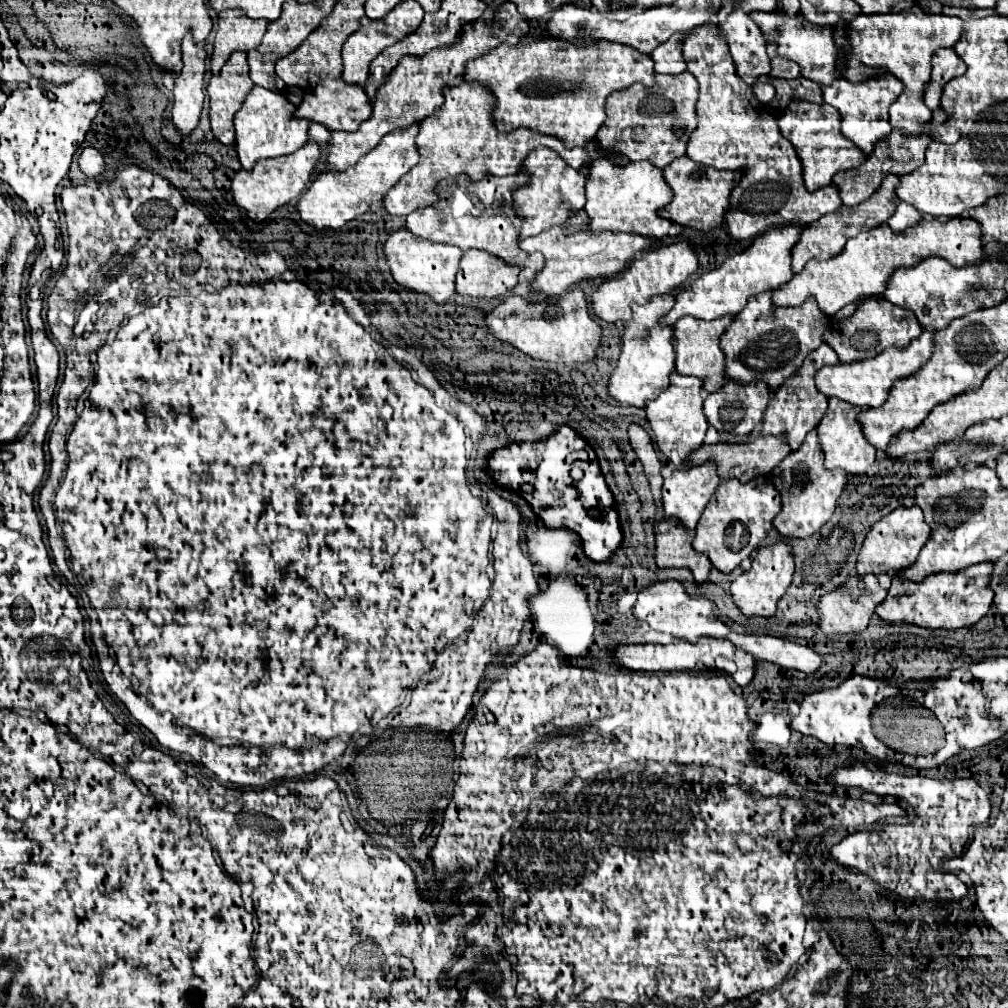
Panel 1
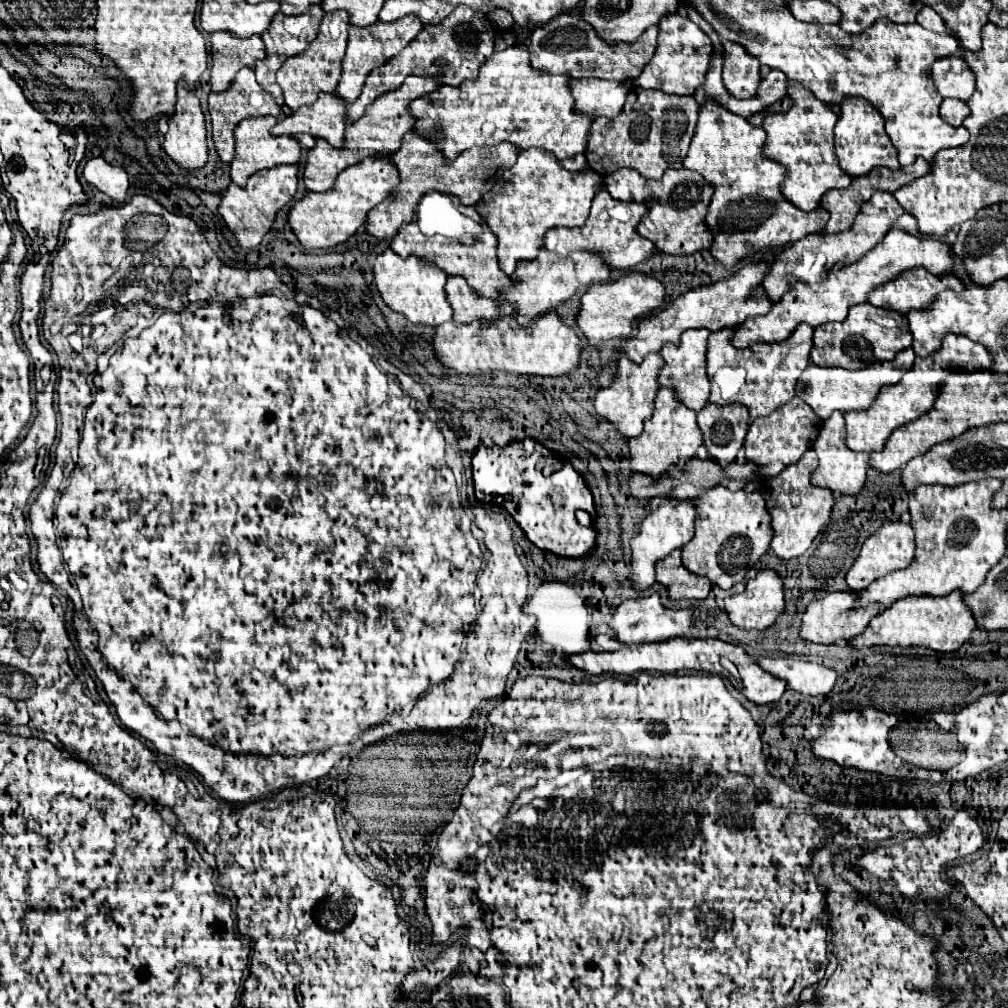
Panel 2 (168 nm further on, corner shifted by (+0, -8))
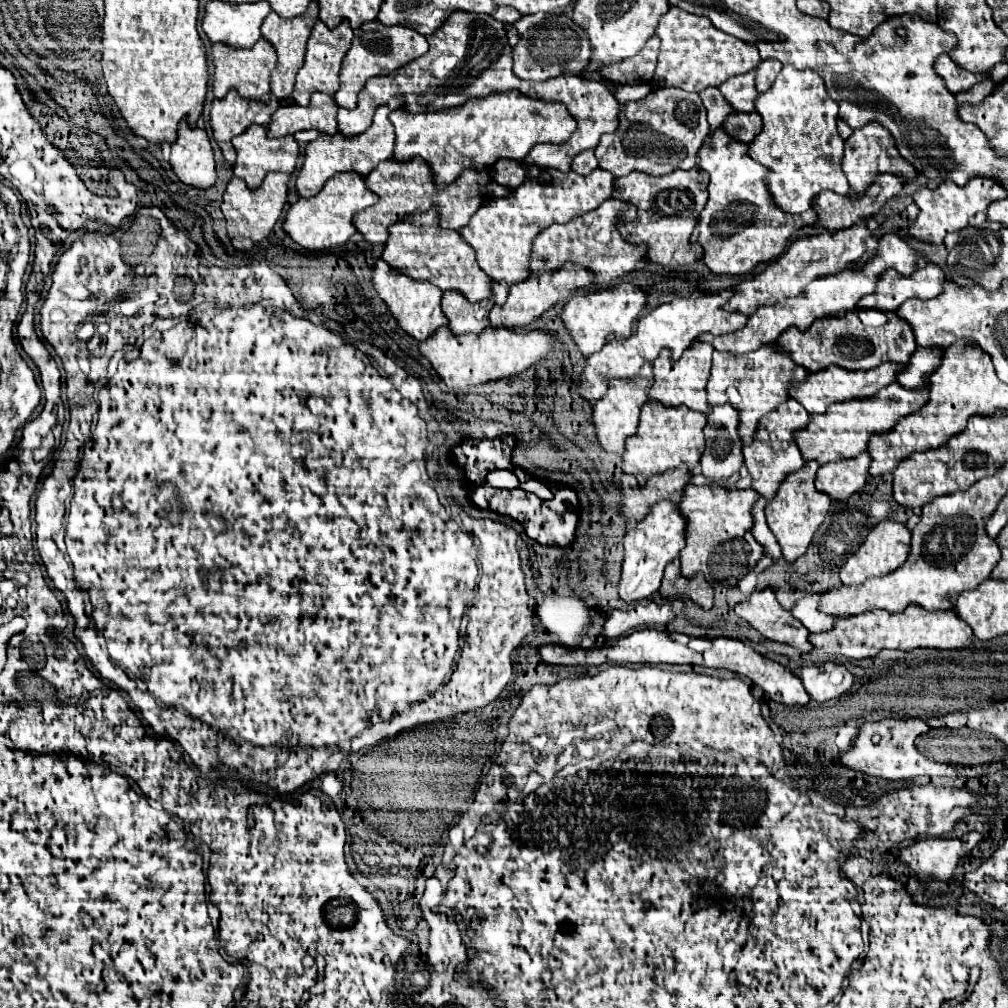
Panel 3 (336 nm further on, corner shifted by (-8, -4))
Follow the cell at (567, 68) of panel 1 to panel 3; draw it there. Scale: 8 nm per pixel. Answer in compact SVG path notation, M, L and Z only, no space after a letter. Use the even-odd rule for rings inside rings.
M516 91L470 99L466 105L446 111L414 115L404 109L396 109L390 113L390 121L396 133L392 157L396 161L408 161L414 157L426 161L438 189L456 181L466 169L484 171L502 157L522 161L536 143L564 143L576 127L566 105L542 103Z

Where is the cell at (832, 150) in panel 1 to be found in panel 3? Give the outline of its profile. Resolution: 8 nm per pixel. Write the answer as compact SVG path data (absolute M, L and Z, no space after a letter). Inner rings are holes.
M786 65L776 77L774 85L766 93L760 93L756 101L756 111L762 117L762 133L754 137L754 141L748 147L748 153L750 157L754 157L754 161L770 169L770 177L766 177L766 189L774 197L774 203L778 205L778 209L792 215L804 213L806 209L810 209L812 199L824 189L830 189L842 195L848 193L848 179L840 167L842 155L844 155L844 141L836 129L838 103L826 93L826 85L822 77L818 77L818 73L814 73L812 69L798 71Z

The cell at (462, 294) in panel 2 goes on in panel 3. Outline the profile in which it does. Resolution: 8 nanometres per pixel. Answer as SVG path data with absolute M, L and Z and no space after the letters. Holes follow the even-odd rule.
M458 291L442 293L442 311L448 317L448 329L456 335L480 333L488 325L488 311L492 301L484 299L480 303L468 303Z

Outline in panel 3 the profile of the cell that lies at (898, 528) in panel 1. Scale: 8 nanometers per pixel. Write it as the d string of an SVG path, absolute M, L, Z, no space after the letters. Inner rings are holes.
M880 521L864 539L864 543L860 545L860 549L856 553L852 553L846 563L840 567L840 581L844 585L858 585L870 577L882 577L886 573L892 573L894 569L898 569L906 557L910 553L910 531L896 521Z

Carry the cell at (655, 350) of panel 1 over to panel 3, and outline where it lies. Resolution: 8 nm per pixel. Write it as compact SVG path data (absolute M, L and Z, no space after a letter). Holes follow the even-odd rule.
M630 379L610 381L606 395L600 401L596 401L592 409L592 423L596 427L596 439L604 451L618 453L618 455L624 453L624 441L636 433L640 407L646 401L648 401L648 389L636 387Z

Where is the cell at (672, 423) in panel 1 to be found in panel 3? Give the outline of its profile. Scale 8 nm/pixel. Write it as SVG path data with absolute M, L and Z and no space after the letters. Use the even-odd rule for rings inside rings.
M648 401L646 405L642 405L636 435L626 441L626 451L622 455L624 461L622 471L634 475L640 485L644 485L648 477L660 475L682 463L688 467L688 471L692 471L704 453L704 427L706 427L704 413L694 413L684 405L666 409L654 401Z

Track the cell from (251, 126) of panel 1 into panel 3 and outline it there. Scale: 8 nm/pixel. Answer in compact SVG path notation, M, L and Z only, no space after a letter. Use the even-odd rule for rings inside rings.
M252 125L250 129L246 129L246 133L234 137L232 141L238 159L232 167L234 175L244 179L248 189L258 189L258 185L262 183L262 179L266 177L266 173L270 171L282 171L282 173L292 173L296 169L296 159L298 159L298 143L294 141L292 135L288 137L280 137L280 139L268 139L266 137L266 127L262 125Z

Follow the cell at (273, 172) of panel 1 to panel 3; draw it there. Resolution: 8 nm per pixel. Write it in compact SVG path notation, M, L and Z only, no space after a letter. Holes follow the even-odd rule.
M268 173L264 183L250 191L246 183L240 177L232 177L226 191L224 191L224 201L222 201L222 215L226 219L226 231L232 241L232 247L236 251L250 251L256 243L260 243L264 237L270 235L274 223L278 221L282 207L286 203L286 191L288 191L288 173Z

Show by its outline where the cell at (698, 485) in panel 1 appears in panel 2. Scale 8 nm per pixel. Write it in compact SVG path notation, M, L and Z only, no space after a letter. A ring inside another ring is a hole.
M672 497L662 499L662 503L644 519L644 523L640 525L638 537L632 537L630 541L632 545L632 583L636 589L650 587L654 583L654 565L662 557L670 555L674 549L680 549L694 537L694 521L696 521L694 501L690 499L678 501Z

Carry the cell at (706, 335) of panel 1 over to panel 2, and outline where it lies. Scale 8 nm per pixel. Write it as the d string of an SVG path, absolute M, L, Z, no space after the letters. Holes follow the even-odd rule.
M688 329L682 333L678 345L664 345L662 357L666 365L660 371L660 385L672 387L678 393L678 399L694 411L700 411L710 397L710 381L706 377L706 345L708 345L710 331L708 329Z

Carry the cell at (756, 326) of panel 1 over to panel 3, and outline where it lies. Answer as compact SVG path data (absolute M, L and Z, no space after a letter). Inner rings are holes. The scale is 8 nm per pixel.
M764 345L754 353L746 355L730 355L730 353L718 353L712 355L712 371L706 385L708 393L708 407L716 405L732 405L738 409L738 435L742 441L754 439L754 433L758 429L758 421L774 411L782 401L788 399L788 385L794 381L804 381L808 371L804 367L798 367L790 357L778 353L774 345Z

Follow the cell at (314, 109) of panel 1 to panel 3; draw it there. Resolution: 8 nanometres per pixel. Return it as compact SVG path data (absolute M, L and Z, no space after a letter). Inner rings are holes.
M314 93L306 107L300 105L280 107L268 125L268 137L284 137L300 129L318 129L324 131L326 135L334 135L338 131L336 111L338 105L330 95Z

